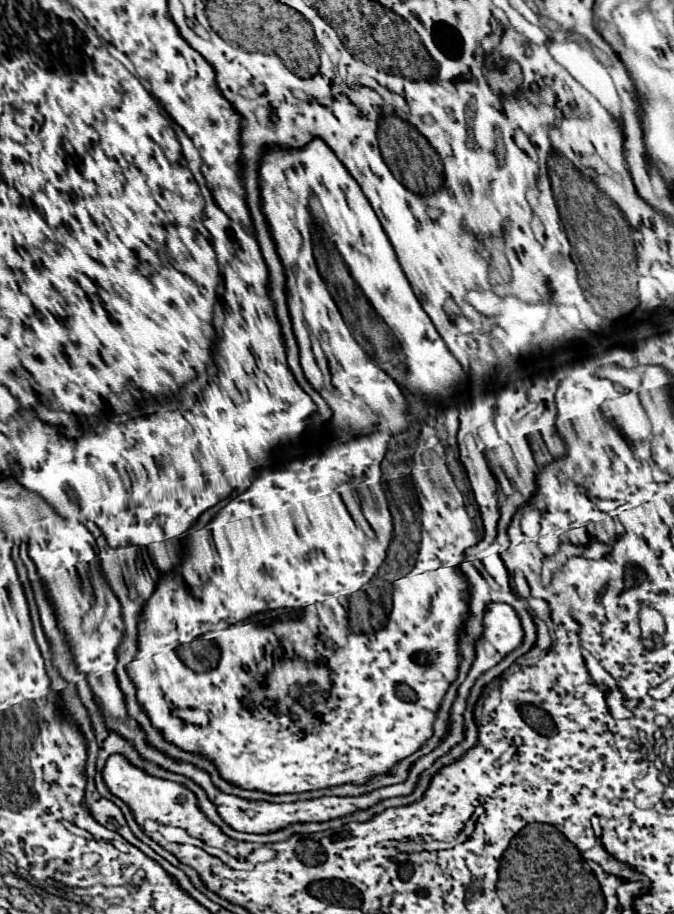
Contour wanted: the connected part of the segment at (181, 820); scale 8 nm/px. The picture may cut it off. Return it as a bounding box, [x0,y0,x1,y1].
[104,754,262,860]

